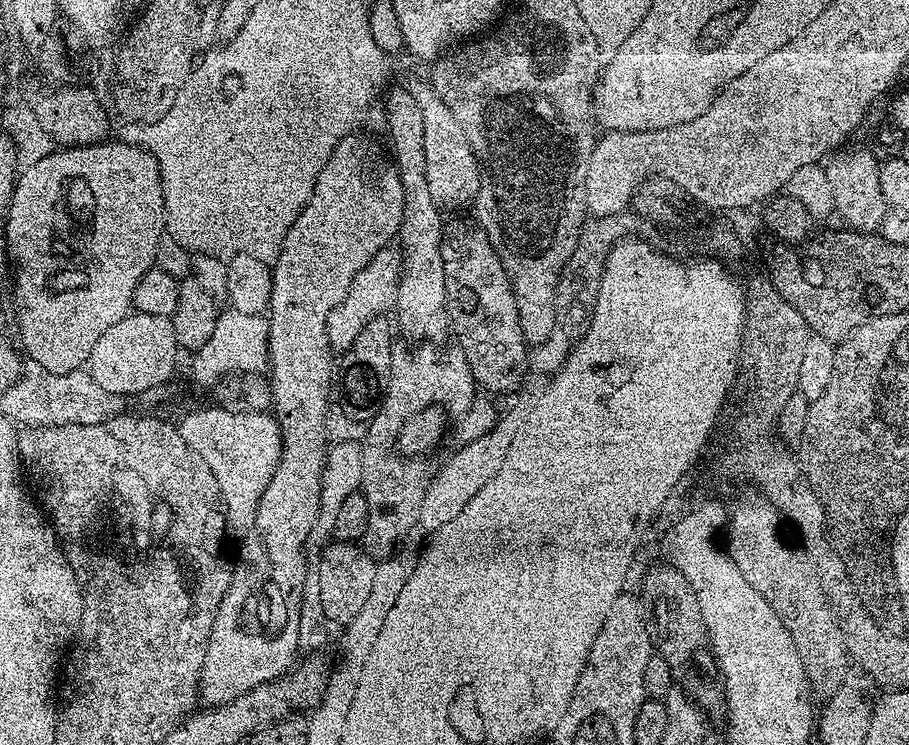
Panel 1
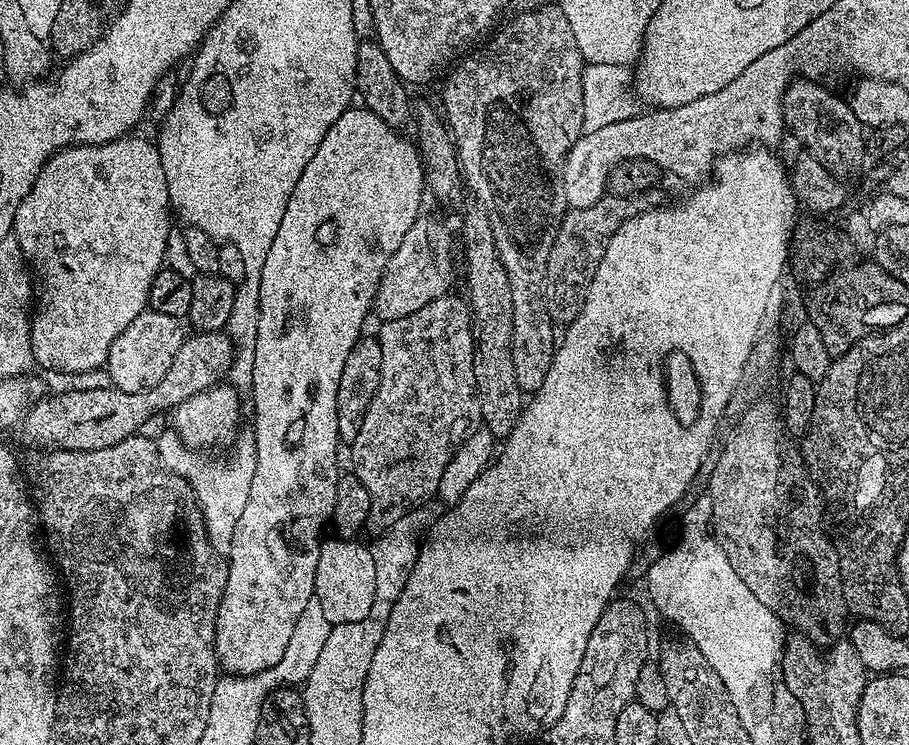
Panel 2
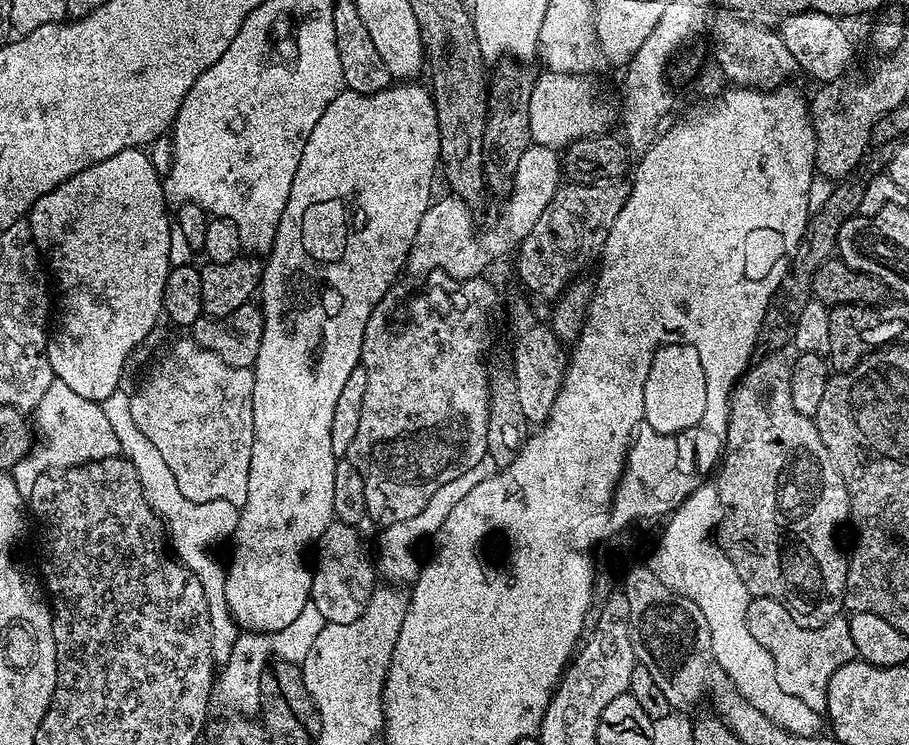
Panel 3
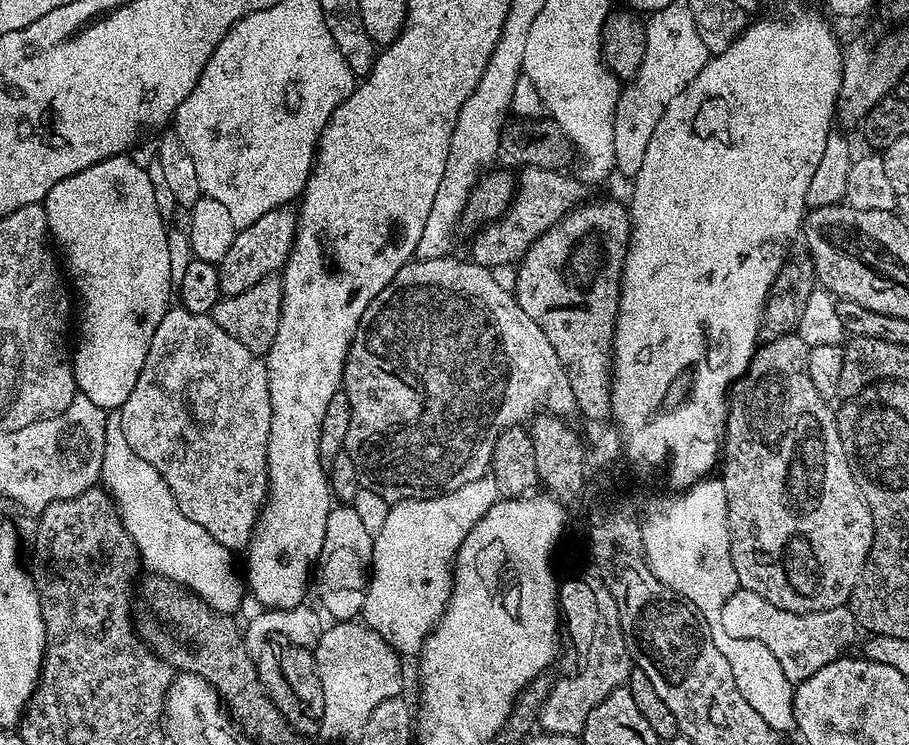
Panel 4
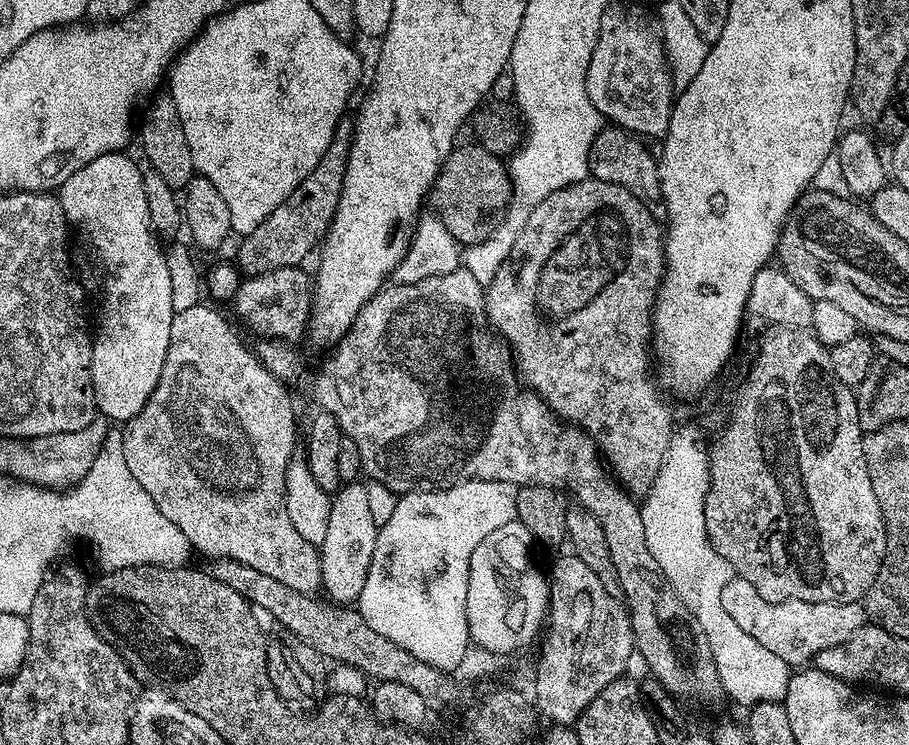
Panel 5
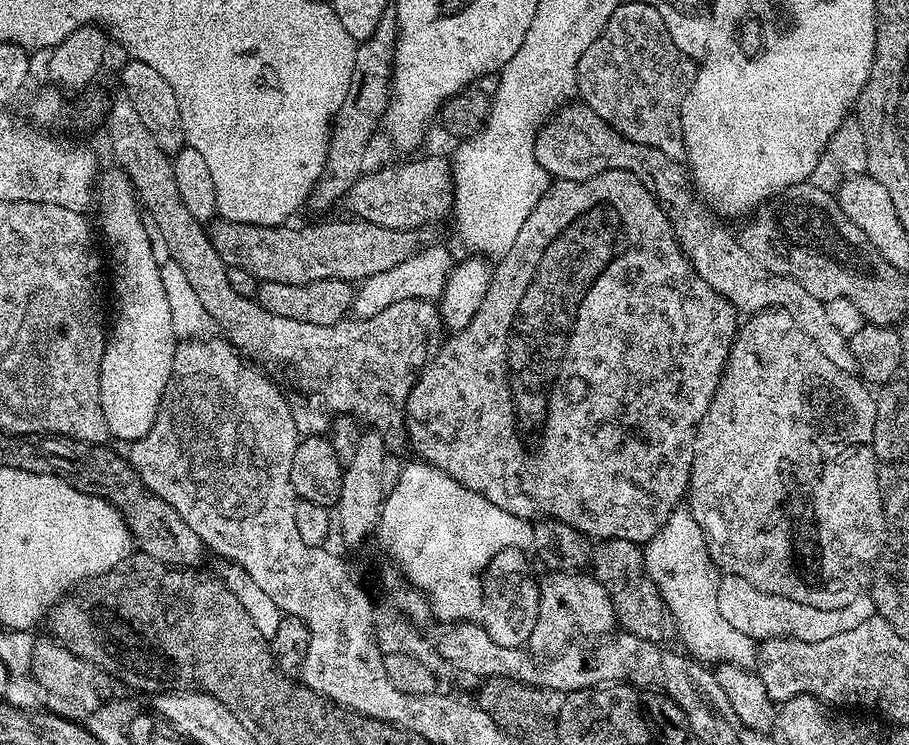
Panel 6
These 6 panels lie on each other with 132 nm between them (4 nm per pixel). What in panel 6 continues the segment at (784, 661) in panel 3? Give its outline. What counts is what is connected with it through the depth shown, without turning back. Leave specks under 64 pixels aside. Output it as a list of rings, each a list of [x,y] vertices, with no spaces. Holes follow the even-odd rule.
[[[724,574],[721,575],[718,586],[718,610],[735,630],[740,630],[755,642],[779,636],[793,636],[802,642],[822,642],[822,638],[834,638],[834,634],[854,630],[854,626],[876,615],[876,604],[871,595],[865,594],[854,598],[854,602],[837,608],[806,606],[806,602],[794,602],[794,598],[758,590],[758,586],[746,582],[746,578],[741,576]]]

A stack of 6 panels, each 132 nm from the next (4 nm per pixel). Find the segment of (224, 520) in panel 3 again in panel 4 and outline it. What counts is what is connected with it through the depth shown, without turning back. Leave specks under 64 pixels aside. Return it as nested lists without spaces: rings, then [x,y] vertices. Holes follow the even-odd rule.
[[[111,409],[106,416],[106,446],[100,480],[104,490],[116,502],[120,520],[140,551],[143,567],[149,573],[159,573],[178,582],[205,600],[214,611],[236,614],[244,596],[246,600],[246,588],[241,573],[240,576],[236,573],[233,553],[222,546],[214,534],[198,526],[198,522],[190,522],[170,488],[163,481],[154,480],[155,476],[150,462],[138,457],[131,449],[122,431],[120,410]]]

